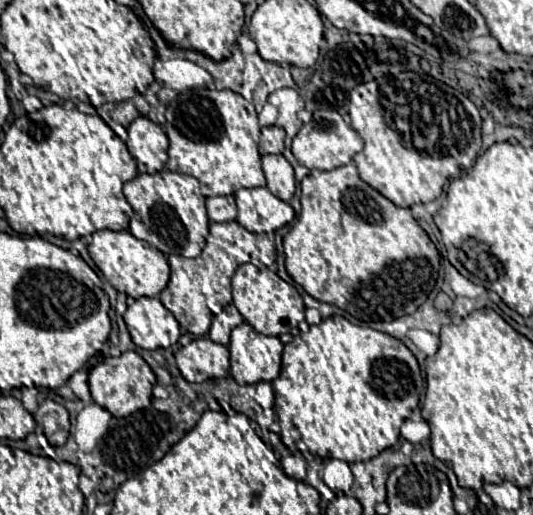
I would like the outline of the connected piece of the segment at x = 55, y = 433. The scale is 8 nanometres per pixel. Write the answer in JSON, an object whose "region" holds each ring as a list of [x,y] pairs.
{"region":[[[46,399],[34,413],[34,419],[42,427],[50,445],[60,447],[66,443],[70,421],[68,421],[68,411],[60,403]]]}

